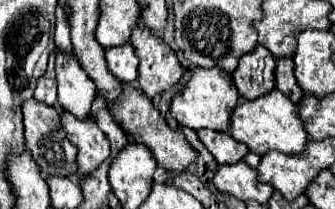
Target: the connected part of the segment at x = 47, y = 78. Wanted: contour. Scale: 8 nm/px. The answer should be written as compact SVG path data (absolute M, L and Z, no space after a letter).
M55 52L51 54L51 60L49 60L49 66L47 66L47 72L43 74L43 78L39 80L37 88L35 88L35 94L33 98L37 102L43 102L43 104L51 104L55 106L55 98L57 98L57 84L55 84Z

